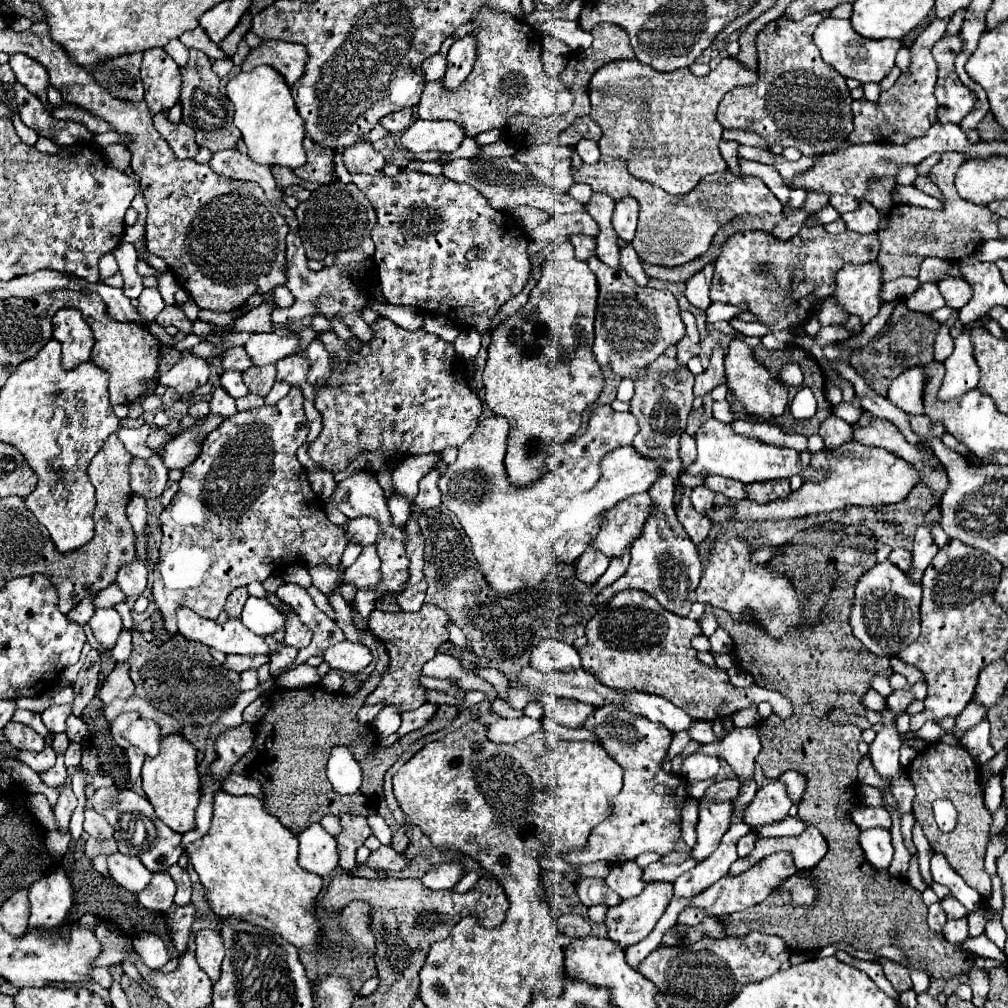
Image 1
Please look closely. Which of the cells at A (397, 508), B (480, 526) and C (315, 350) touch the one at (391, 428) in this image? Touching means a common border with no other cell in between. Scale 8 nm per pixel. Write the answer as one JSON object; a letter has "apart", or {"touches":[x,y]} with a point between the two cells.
{"A":"apart","B":{"touches":[470,436]},"C":{"touches":[330,362]}}

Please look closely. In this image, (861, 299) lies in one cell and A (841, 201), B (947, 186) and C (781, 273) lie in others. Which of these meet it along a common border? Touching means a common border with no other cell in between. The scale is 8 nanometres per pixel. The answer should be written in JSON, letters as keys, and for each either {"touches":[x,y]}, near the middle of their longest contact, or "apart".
{"A":"apart","B":{"touches":[881,269]},"C":{"touches":[846,264]}}

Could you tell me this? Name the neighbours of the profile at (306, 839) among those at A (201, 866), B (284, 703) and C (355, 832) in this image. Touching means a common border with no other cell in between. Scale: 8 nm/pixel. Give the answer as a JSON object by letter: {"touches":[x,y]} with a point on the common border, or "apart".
{"A":{"touches":[299,863]},"B":{"touches":[307,827]},"C":{"touches":[337,850]}}

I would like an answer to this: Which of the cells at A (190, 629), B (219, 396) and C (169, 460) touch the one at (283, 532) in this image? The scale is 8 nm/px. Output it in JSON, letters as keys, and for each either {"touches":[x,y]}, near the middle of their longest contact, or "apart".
{"A":{"touches":[191,610]},"B":{"touches":[231,416]},"C":{"touches":[203,441]}}

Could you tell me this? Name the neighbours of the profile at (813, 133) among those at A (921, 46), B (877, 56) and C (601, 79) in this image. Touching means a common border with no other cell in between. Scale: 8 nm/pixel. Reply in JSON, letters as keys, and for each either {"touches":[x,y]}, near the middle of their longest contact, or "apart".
{"A":{"touches":[852,122]},"B":{"touches":[820,52]},"C":{"touches":[732,90]}}

